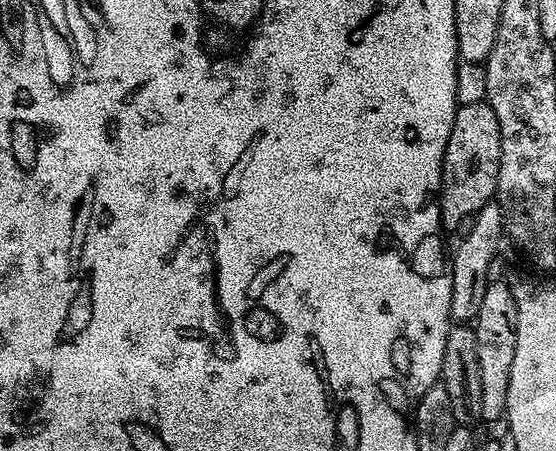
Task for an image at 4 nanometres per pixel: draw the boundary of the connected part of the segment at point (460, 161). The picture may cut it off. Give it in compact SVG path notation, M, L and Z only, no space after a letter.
M486 101L459 105L455 110L449 143L443 156L443 188L439 211L444 226L459 225L474 218L495 197L497 175L501 171L501 127L493 107Z

